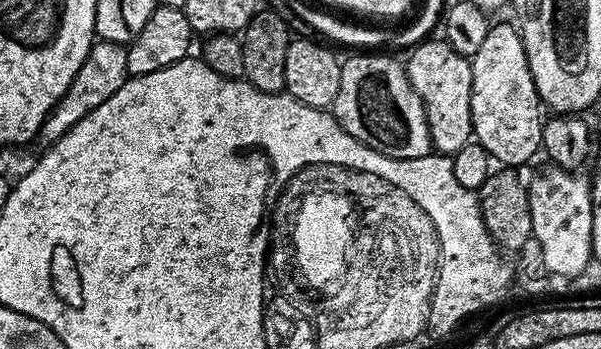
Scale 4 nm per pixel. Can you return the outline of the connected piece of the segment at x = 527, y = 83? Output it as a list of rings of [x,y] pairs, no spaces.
[[[495,22],[480,49],[476,49],[470,59],[470,64],[473,138],[490,154],[495,164],[506,169],[522,169],[542,147],[544,114],[528,69],[521,31],[513,22]]]

